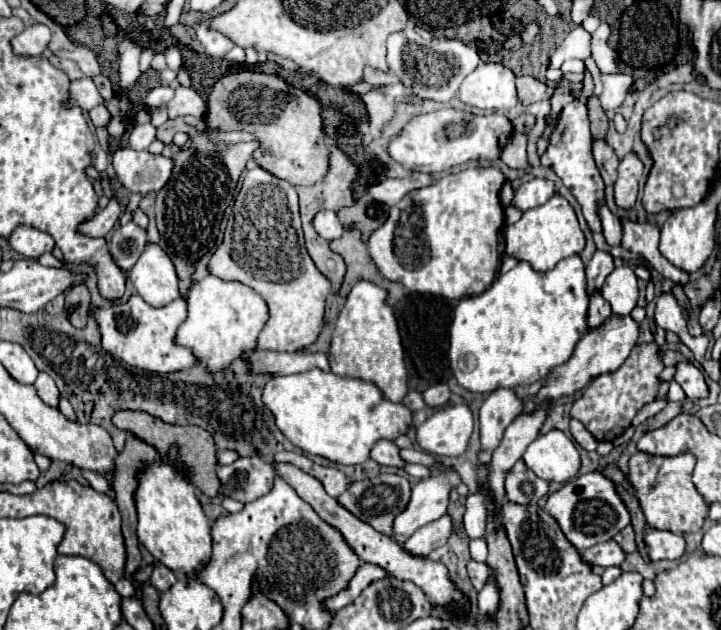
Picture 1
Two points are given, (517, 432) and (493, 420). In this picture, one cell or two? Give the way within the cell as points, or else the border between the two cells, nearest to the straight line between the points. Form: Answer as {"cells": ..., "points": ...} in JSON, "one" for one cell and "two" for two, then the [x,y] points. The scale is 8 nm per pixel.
{"cells":"two","points":[[488,487],[488,471],[493,452],[501,443],[509,424],[522,413]]}

